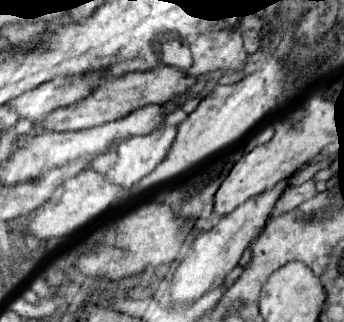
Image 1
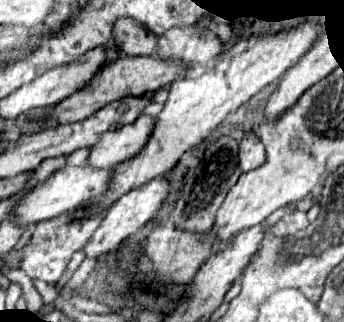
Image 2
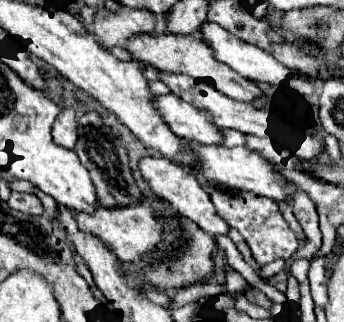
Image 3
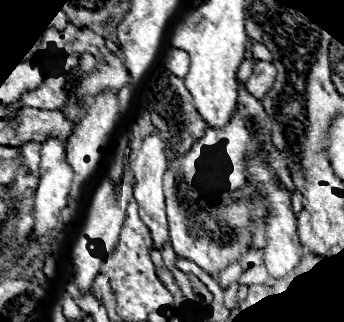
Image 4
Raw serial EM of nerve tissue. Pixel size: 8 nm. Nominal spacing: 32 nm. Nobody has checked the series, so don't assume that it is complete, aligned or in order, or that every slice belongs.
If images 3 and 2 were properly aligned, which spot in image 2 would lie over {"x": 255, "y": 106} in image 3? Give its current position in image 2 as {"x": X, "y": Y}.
{"x": 61, "y": 125}

